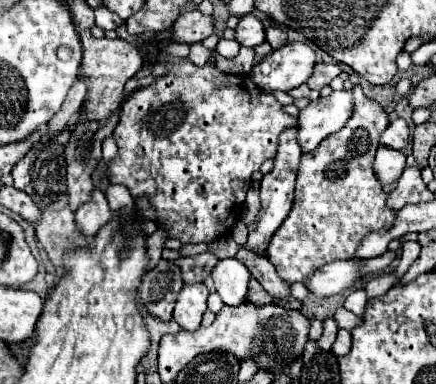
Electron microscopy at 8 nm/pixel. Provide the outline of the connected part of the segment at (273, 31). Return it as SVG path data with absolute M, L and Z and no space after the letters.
M266 18L266 20L264 20L264 24L266 24L266 42L268 42L274 50L276 50L276 48L280 48L282 44L286 44L286 42L288 42L286 32L284 32L278 24L270 22L270 18Z

